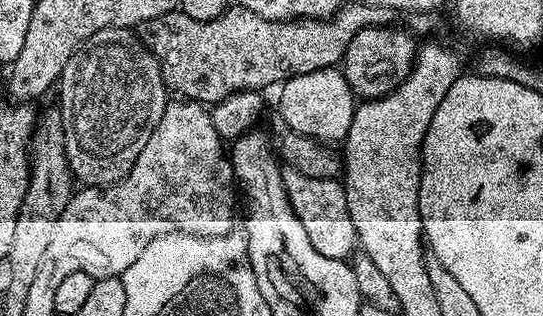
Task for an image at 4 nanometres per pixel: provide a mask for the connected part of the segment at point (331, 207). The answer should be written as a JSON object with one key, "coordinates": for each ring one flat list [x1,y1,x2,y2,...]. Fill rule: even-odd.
{"coordinates":[[290,168,282,172,281,178,287,191,287,199,295,215,299,215,299,223,303,223,303,228,307,231,307,239,311,239,315,251,319,251,319,255,327,255,327,259,344,261,352,258,358,248,357,232,355,223,351,223,351,215,347,211,344,184,331,177,315,179]]}

